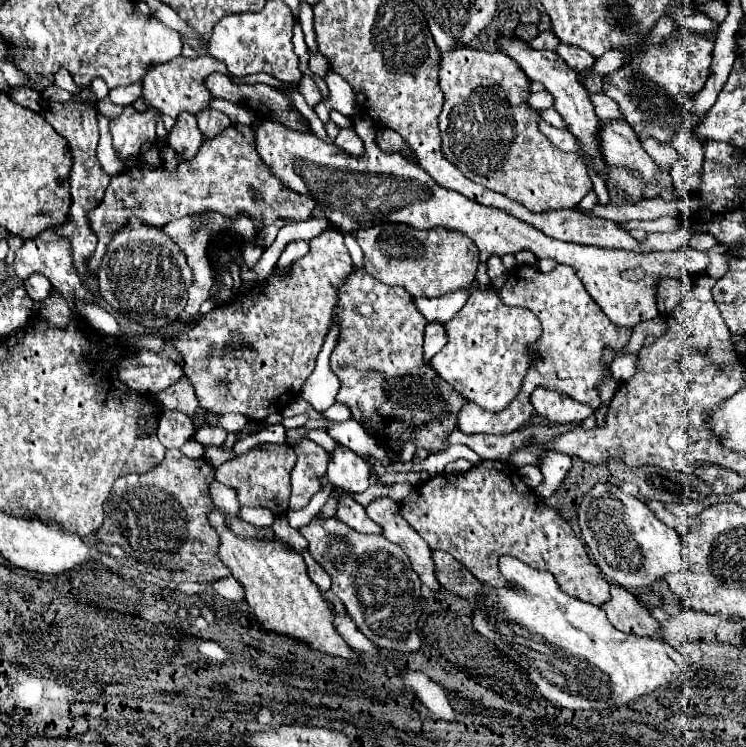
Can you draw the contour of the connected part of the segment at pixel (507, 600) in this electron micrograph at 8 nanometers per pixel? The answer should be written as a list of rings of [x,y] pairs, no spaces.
[[[501,556],[499,570],[511,582],[511,586],[485,586],[481,608],[473,616],[473,626],[491,642],[505,644],[511,650],[509,656],[519,660],[521,666],[529,670],[531,680],[549,702],[569,710],[603,710],[623,706],[639,696],[651,694],[653,690],[665,688],[683,678],[689,664],[685,656],[661,640],[637,638],[617,630],[611,626],[599,606],[585,604],[577,598],[571,598],[569,594],[563,594],[551,572],[539,572],[513,556]]]

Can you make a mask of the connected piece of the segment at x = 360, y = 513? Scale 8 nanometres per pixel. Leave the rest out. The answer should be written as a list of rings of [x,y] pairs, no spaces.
[[[333,494],[333,496],[339,498],[339,506],[335,510],[335,518],[339,522],[361,532],[381,532],[381,528],[375,526],[375,522],[365,514],[365,508],[359,506],[349,494]]]

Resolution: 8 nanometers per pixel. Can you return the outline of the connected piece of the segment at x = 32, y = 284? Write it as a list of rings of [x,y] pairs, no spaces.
[[[31,274],[25,280],[25,290],[33,300],[45,300],[49,296],[51,284],[47,278],[43,278],[43,274]]]

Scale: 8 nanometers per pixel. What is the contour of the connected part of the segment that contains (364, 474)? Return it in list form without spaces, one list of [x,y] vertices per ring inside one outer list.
[[[337,442],[337,448],[331,452],[329,464],[327,464],[327,474],[325,474],[335,486],[361,494],[369,488],[369,466],[367,462],[355,454],[353,450],[345,448],[343,444]]]

